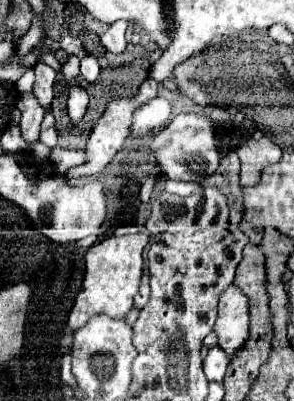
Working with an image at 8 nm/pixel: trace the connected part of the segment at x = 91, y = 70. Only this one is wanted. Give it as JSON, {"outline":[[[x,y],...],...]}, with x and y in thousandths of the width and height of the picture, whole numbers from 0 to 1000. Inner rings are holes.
{"outline":[[[289,135],[282,150],[276,150],[276,190],[296,200],[296,204],[323,204],[330,190],[337,190],[337,150],[316,140],[316,135]]]}

